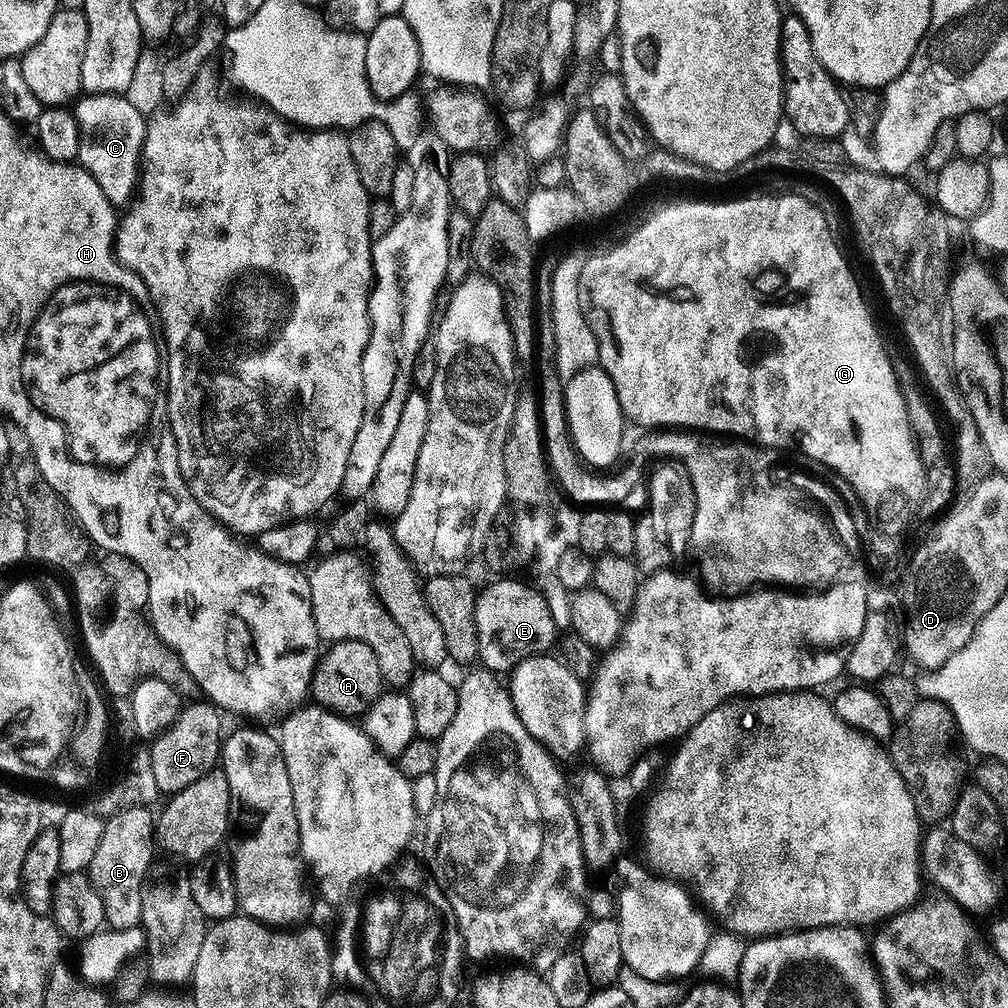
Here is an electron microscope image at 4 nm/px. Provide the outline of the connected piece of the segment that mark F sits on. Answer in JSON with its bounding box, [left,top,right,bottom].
[151,702,222,794]

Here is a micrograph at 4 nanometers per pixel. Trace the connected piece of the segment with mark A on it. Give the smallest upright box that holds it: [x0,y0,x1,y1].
[311,640,386,718]

